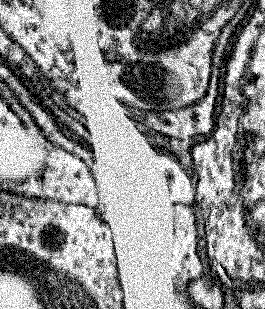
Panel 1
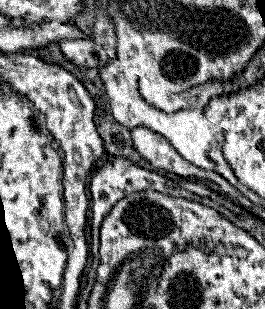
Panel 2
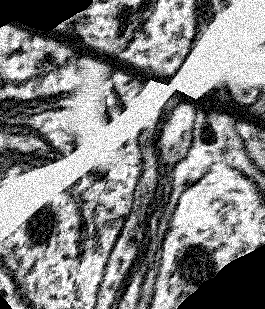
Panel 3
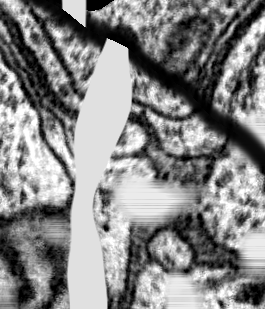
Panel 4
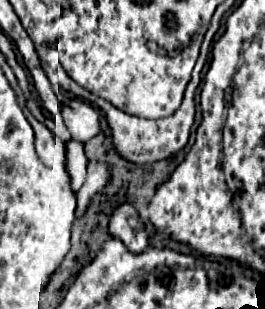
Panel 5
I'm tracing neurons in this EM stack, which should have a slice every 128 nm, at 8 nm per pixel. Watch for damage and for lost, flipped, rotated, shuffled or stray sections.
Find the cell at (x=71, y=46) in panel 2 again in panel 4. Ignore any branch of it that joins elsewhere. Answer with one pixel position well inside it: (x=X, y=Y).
(x=175, y=254)

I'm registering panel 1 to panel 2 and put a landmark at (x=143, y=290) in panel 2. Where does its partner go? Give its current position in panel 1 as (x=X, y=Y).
(x=158, y=17)

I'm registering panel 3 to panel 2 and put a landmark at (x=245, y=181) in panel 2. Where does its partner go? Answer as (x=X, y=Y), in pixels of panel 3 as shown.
(x=172, y=217)

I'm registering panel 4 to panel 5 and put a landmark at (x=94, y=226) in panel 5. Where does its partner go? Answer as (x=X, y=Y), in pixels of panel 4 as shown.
(x=127, y=240)

